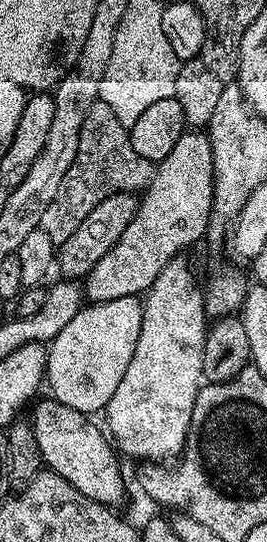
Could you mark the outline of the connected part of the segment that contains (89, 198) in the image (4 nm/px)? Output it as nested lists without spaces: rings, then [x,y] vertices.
[[[100,100],[87,112],[79,134],[79,147],[75,154],[75,161],[71,163],[67,175],[56,192],[55,199],[43,214],[41,230],[51,235],[54,246],[60,247],[69,238],[83,219],[116,193],[132,193],[144,190],[153,177],[154,162],[143,159],[131,145],[129,129],[119,119],[115,119],[115,111],[107,107]]]

